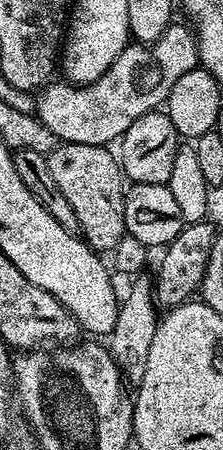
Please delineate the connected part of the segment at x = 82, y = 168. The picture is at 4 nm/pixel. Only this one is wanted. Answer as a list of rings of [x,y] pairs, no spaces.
[[[60,142],[55,146],[59,147],[46,152],[49,174],[61,197],[65,197],[73,213],[77,213],[83,242],[96,253],[114,251],[117,241],[121,241],[121,237],[127,234],[123,204],[125,176],[116,152],[97,145]]]

